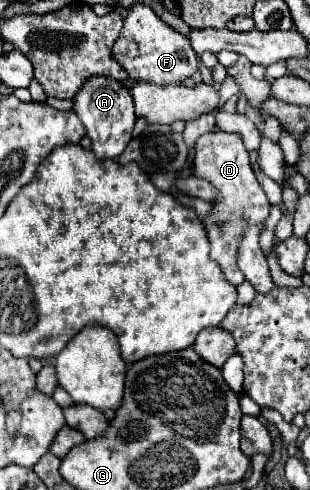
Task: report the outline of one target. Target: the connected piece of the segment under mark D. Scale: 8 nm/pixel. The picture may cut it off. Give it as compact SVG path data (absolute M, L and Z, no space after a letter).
M208 131L204 133L198 141L196 141L196 157L194 157L194 175L198 175L200 179L206 179L208 183L212 183L218 193L216 193L216 199L212 201L212 209L208 213L208 217L202 221L204 223L204 229L208 233L208 239L210 239L210 259L214 259L220 267L222 267L222 273L228 281L232 281L232 285L240 285L244 281L244 275L242 271L238 269L238 247L240 247L240 239L242 239L242 233L246 229L246 225L260 225L268 219L270 215L270 203L266 199L266 193L262 191L260 183L256 181L256 175L250 167L250 157L248 157L248 151L240 139L240 135L232 135L232 133L224 133L224 131Z

